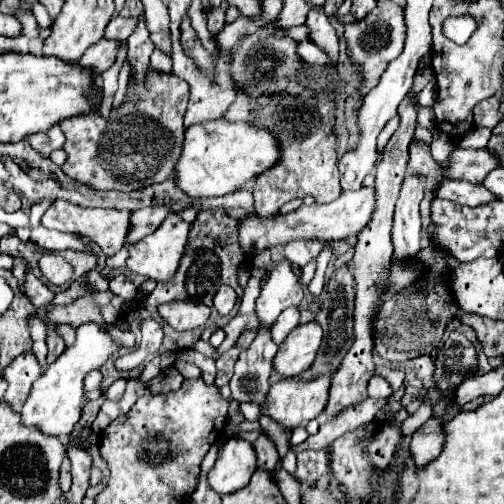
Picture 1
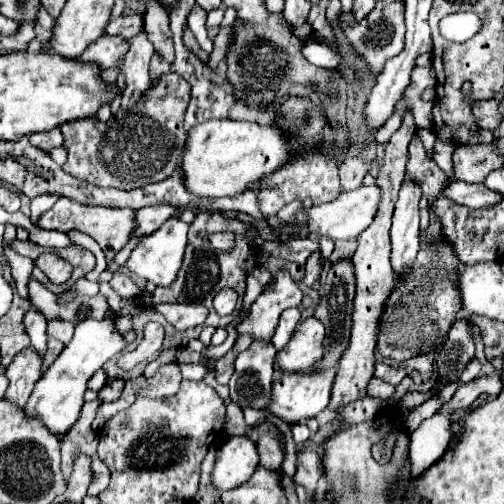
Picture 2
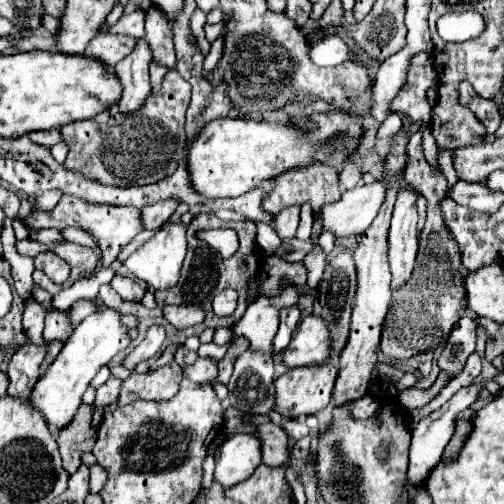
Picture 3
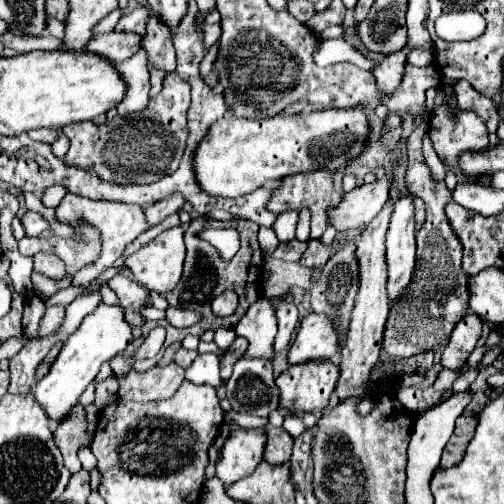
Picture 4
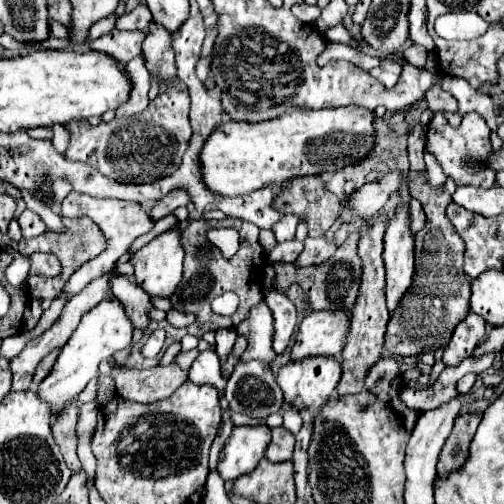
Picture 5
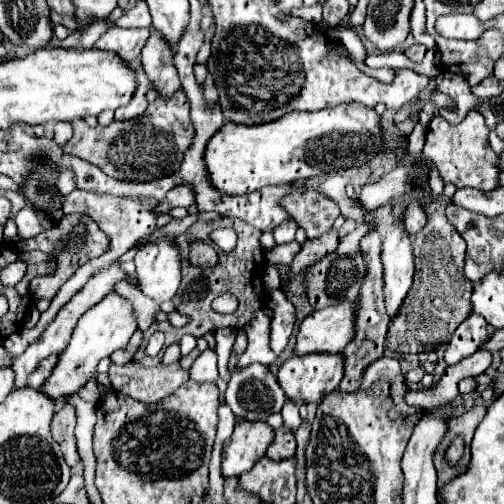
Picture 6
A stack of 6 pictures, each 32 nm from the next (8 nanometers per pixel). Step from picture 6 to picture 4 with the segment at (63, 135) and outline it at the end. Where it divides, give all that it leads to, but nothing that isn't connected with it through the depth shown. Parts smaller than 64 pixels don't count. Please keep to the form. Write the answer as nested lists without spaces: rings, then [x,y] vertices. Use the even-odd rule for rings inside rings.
[[[62,128],[56,130],[56,132],[58,132],[58,138],[56,138],[56,142],[52,144],[52,150],[56,152],[58,158],[64,158],[64,154],[66,154],[66,150],[68,150],[68,136],[62,132]]]

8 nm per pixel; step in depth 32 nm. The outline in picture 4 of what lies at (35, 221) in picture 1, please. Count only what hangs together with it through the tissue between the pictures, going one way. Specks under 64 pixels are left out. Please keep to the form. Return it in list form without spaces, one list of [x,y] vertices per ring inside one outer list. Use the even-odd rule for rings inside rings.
[[[56,185],[44,191],[41,201],[47,207],[56,208],[66,194],[67,189],[65,187]]]

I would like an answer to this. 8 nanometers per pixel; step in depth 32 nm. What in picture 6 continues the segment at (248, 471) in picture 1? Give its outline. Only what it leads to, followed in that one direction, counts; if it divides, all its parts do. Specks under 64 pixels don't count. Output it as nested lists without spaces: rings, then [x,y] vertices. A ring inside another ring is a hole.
[[[238,422],[232,436],[224,444],[222,452],[222,474],[240,476],[252,464],[262,458],[268,450],[268,444],[274,440],[274,430],[266,422]]]

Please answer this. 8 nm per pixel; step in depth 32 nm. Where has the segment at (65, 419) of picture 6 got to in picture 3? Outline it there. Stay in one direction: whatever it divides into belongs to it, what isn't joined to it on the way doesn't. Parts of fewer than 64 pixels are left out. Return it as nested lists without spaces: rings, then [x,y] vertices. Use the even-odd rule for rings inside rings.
[[[80,404],[76,410],[76,416],[70,424],[56,430],[56,442],[60,446],[62,464],[64,470],[70,474],[80,468],[80,454],[84,450],[92,450],[92,444],[96,442],[96,432],[90,426],[92,422],[92,406]]]

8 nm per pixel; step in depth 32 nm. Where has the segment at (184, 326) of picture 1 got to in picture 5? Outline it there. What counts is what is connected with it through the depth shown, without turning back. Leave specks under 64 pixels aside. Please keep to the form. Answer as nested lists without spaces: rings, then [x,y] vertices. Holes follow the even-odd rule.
[[[170,310],[168,314],[166,314],[166,318],[168,318],[168,322],[172,324],[172,326],[176,326],[176,328],[182,328],[182,326],[188,326],[188,324],[192,324],[192,316],[188,316],[188,314],[182,314],[182,312],[178,312],[178,310]]]

